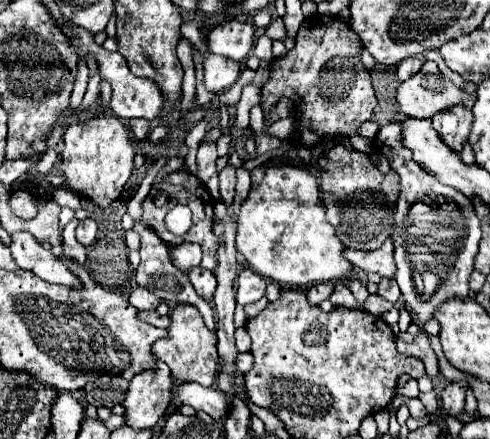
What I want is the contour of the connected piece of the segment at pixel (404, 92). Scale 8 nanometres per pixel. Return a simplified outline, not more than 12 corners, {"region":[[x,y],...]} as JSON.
{"region":[[418,75],[396,89],[406,117],[428,119],[454,103],[444,89],[424,89]]}

